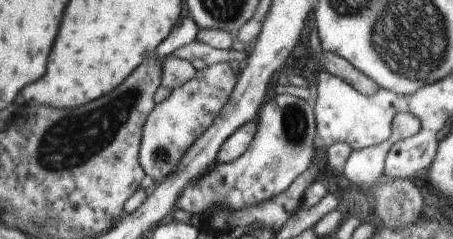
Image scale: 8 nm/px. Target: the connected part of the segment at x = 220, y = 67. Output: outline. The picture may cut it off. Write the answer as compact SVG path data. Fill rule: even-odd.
M216 63L198 70L194 79L171 91L167 99L157 103L150 113L142 133L140 161L145 174L157 183L168 180L178 169L186 153L194 143L204 135L207 129L217 121L221 112L230 102L240 77L228 63Z

